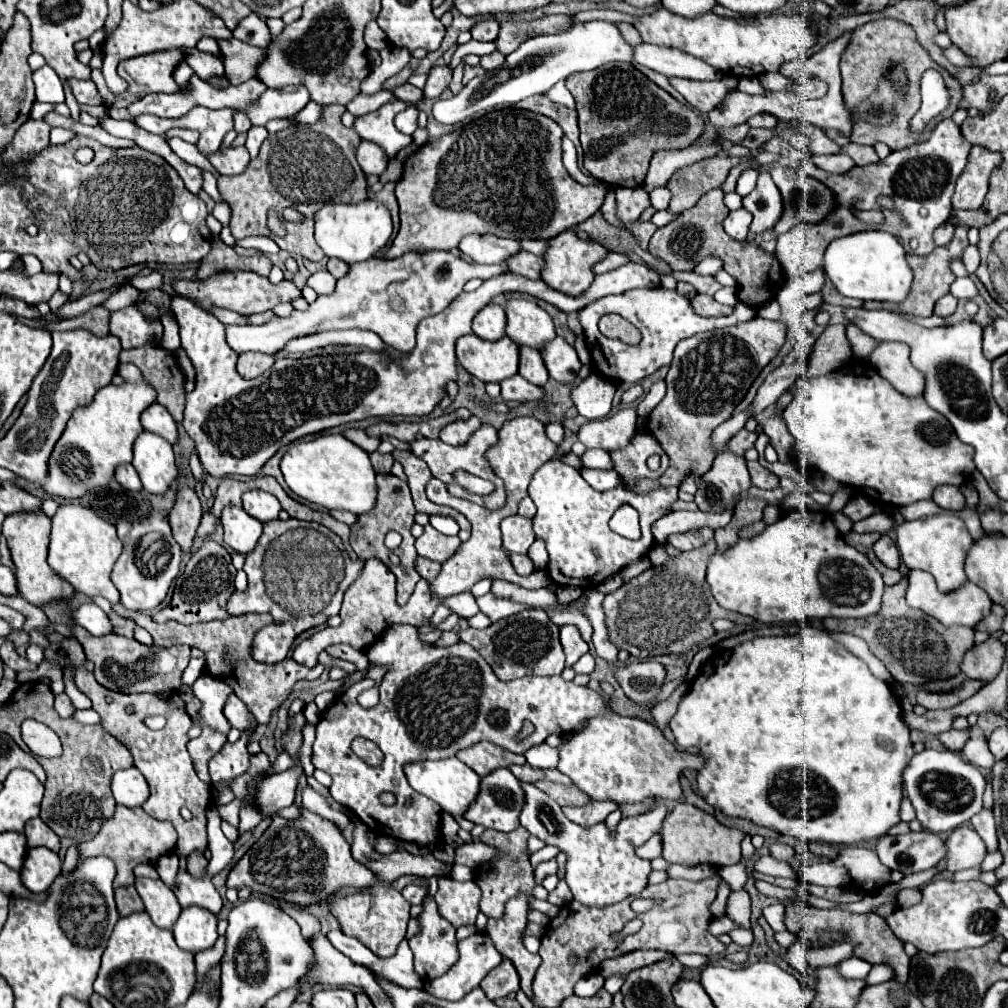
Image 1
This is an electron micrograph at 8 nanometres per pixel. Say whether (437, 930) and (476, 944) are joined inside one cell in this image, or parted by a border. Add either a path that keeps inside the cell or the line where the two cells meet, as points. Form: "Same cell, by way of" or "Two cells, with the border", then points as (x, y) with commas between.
Two cells, with the border (425, 983), (434, 980), (434, 978), (439, 978), (456, 963), (456, 960), (459, 958), (458, 942)

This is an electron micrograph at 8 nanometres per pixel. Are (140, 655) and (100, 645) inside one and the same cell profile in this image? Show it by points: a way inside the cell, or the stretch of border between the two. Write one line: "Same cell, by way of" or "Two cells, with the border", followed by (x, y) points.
Same cell, by way of (117, 654)

